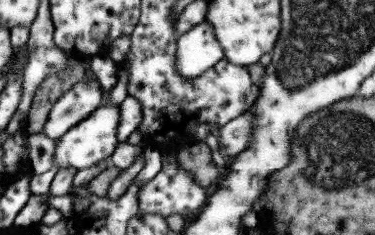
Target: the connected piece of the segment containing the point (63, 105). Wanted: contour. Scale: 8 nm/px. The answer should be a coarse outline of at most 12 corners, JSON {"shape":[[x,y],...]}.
{"shape":[[100,82],[76,83],[42,133],[55,141],[99,109]]}

